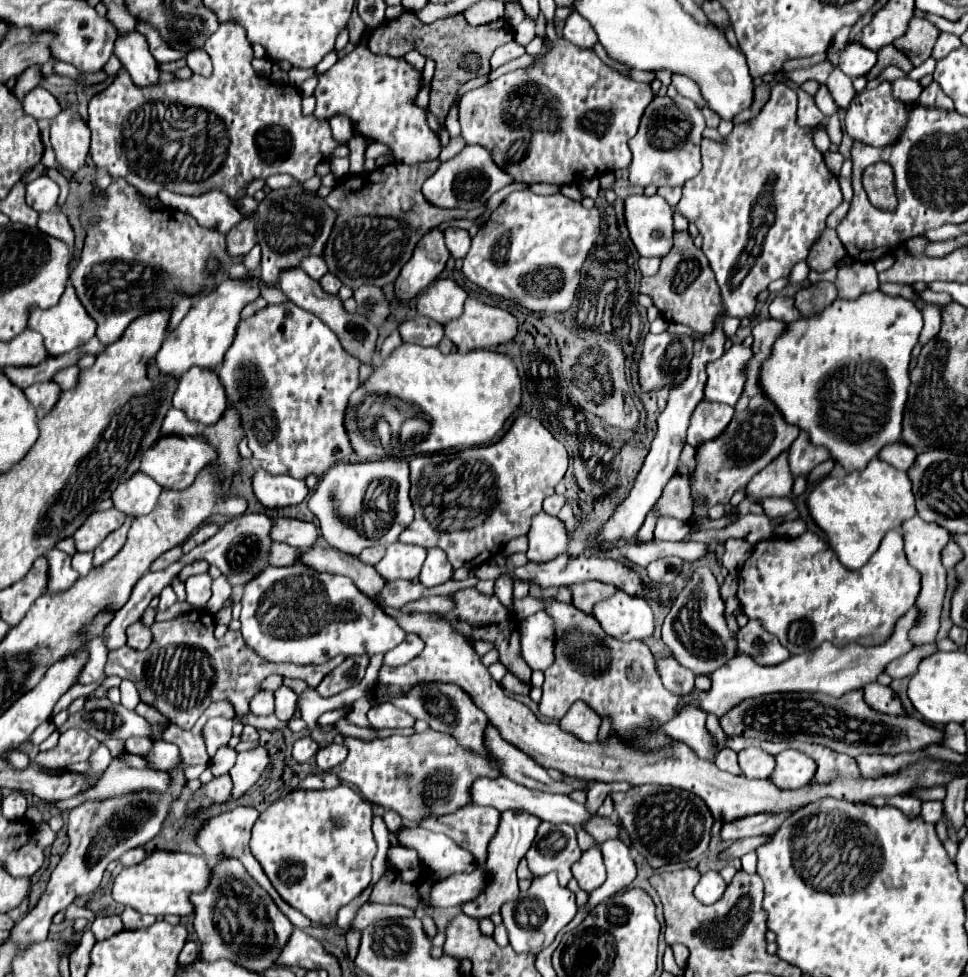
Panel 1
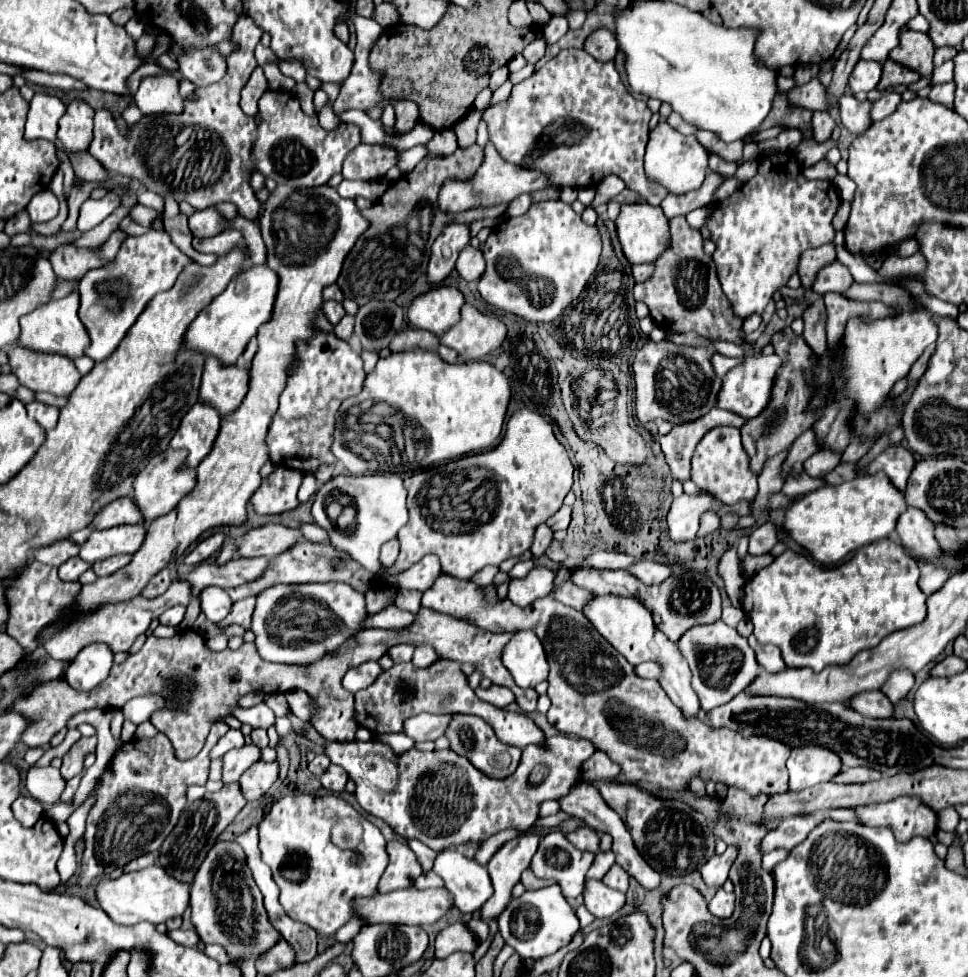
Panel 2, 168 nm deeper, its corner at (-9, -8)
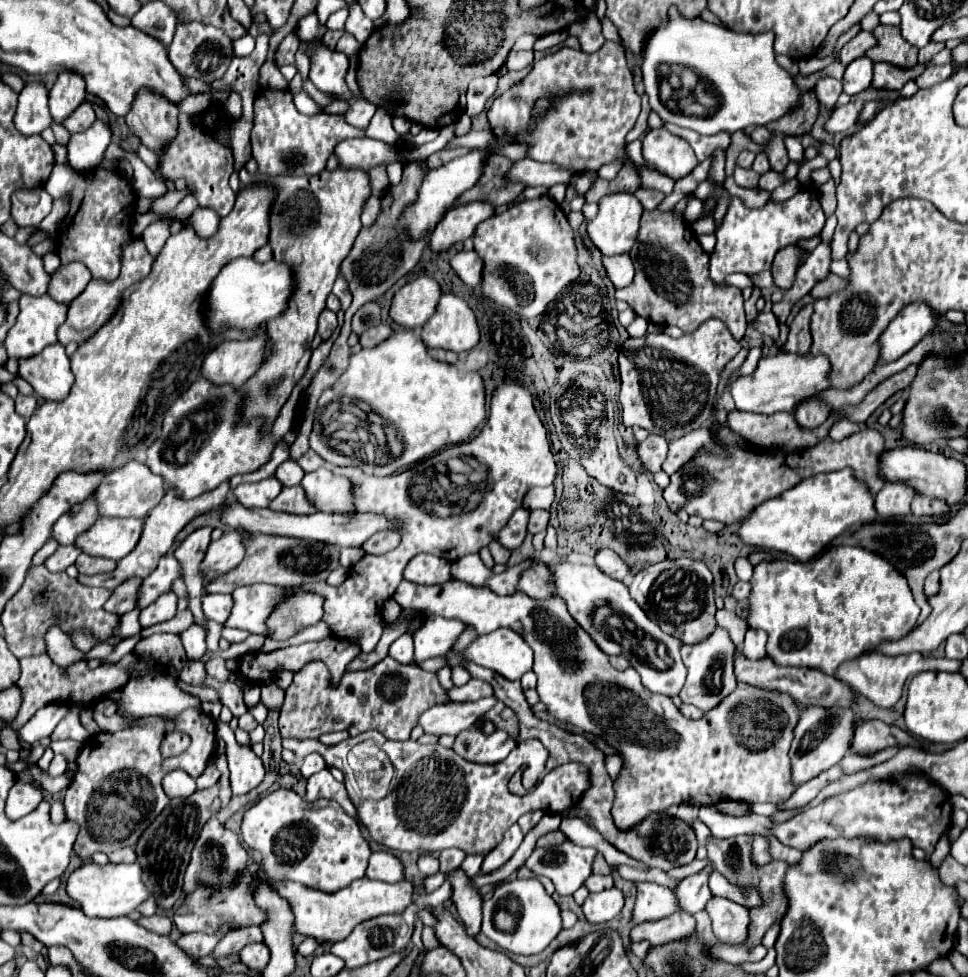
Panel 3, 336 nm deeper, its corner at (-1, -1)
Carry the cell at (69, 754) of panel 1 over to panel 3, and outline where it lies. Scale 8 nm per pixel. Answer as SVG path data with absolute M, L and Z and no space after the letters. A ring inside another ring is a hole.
M57 754L55 758L53 758L53 762L51 762L51 766L49 766L49 774L51 776L61 776L61 774L65 774L67 772L67 758L63 756L63 754Z

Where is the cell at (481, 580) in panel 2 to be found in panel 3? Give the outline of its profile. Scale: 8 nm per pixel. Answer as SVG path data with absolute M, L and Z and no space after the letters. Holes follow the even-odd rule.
M417 554L403 572L405 580L415 584L443 584L451 578L449 562L429 554Z

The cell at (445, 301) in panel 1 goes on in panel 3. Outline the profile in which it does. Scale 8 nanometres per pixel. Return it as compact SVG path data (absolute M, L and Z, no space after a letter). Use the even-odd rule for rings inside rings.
M421 276L395 292L389 316L395 324L421 332L423 324L429 320L429 316L433 316L439 296L439 284L433 278Z

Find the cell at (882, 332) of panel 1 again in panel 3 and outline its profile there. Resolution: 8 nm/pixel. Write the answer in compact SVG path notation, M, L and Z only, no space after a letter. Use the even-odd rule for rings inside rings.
M927 302L907 304L881 334L879 362L893 362L909 352L925 334L937 328L933 308Z

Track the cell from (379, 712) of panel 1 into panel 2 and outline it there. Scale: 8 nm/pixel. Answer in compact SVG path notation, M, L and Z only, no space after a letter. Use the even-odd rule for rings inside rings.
M419 713L415 717L405 719L403 733L415 741L435 741L445 733L447 723L449 723L449 715Z

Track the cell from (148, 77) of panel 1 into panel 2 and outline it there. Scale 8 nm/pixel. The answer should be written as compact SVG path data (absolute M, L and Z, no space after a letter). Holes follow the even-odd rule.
M173 75L143 77L133 101L141 113L161 113L161 111L181 111L183 99L179 95L179 81Z

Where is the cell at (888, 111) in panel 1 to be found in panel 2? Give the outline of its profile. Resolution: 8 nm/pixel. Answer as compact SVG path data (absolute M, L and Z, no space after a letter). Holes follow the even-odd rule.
M847 93L839 101L839 111L841 111L843 127L849 129L853 135L867 133L869 127L873 125L871 109L873 109L873 101L869 101L869 99L867 101L857 101L851 93Z

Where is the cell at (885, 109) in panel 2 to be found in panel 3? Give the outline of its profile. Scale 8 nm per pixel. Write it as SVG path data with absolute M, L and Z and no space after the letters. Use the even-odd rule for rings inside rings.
M857 100L857 102L849 102L847 106L841 106L841 108L833 110L829 120L823 126L825 132L829 132L829 134L841 134L841 132L851 130L855 126L855 122L857 122L861 106L863 106L863 102Z

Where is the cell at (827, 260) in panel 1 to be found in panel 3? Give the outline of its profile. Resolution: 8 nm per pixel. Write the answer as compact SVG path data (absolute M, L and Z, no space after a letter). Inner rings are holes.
M787 246L781 248L775 254L773 266L771 266L771 274L775 280L777 288L791 288L793 280L795 280L795 272L797 272L797 256L801 256L801 250L797 246Z

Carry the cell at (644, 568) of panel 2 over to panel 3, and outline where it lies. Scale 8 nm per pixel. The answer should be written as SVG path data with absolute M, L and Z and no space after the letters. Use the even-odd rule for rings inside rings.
M601 548L595 552L595 564L597 568L601 568L601 572L617 580L623 580L629 574L629 566L613 550L607 550L607 548Z

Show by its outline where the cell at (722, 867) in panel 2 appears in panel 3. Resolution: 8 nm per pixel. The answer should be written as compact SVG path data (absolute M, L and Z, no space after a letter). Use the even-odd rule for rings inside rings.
M707 866L705 870L701 870L693 876L687 876L685 880L679 882L677 898L679 898L679 904L681 904L683 912L697 914L697 912L705 910L707 900L713 896L709 886L707 886L707 878L709 878L711 870L713 870L713 866Z

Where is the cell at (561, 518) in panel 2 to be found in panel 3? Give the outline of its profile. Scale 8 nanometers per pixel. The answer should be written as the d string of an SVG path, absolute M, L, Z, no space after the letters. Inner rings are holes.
M533 510L529 516L529 524L527 524L527 532L529 534L537 534L543 532L549 524L549 510Z

